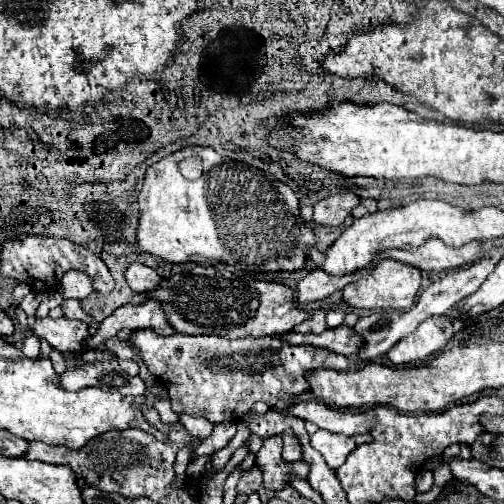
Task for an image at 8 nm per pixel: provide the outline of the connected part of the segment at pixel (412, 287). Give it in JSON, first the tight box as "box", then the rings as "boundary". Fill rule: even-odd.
{"box":[342,258,422,310],"boundary":[[[384,258],[364,278],[360,278],[358,282],[348,284],[342,292],[344,292],[344,300],[354,308],[406,310],[406,308],[412,306],[414,296],[420,288],[420,282],[422,282],[422,274],[420,274],[418,268],[414,268],[410,264],[400,264],[398,260],[392,260],[392,258]]]}

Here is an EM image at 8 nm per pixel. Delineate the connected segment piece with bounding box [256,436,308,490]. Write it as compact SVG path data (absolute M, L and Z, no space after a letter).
M272 436L264 440L264 446L256 454L256 466L264 472L264 486L266 488L284 488L288 484L288 476L300 476L306 480L308 464L306 462L284 462L282 456L282 438Z

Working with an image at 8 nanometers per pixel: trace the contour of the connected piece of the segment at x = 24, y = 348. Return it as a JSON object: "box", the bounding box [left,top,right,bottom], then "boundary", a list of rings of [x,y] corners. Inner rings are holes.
{"box":[16,334,40,358],"boundary":[[[30,334],[30,336],[24,338],[22,342],[16,342],[16,348],[18,348],[24,356],[28,356],[28,358],[36,358],[36,356],[40,356],[40,338],[34,336],[34,334]]]}

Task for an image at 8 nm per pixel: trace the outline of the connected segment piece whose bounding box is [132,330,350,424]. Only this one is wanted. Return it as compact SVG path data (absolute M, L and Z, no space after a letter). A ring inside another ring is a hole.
M136 330L132 342L140 348L148 370L162 380L172 398L172 410L176 414L202 416L212 424L238 420L258 400L274 406L280 398L308 392L306 374L312 370L330 368L344 372L350 368L346 356L314 346L290 346L276 336L228 340L220 336L190 334L160 336L152 330Z

